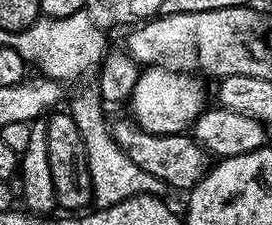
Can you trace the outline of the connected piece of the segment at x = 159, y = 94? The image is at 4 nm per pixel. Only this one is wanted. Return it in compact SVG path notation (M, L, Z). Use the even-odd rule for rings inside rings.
M144 67L129 97L130 115L143 130L155 135L186 133L209 104L202 82L198 75L176 72L174 68Z

